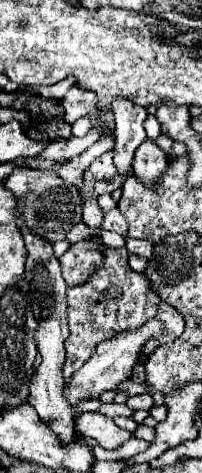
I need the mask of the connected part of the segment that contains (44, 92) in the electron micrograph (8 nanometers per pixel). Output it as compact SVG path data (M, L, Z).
M67 76L65 80L53 84L53 86L41 86L41 88L35 88L35 92L39 92L41 96L47 96L47 98L63 98L67 94L67 90L77 82L75 76Z

